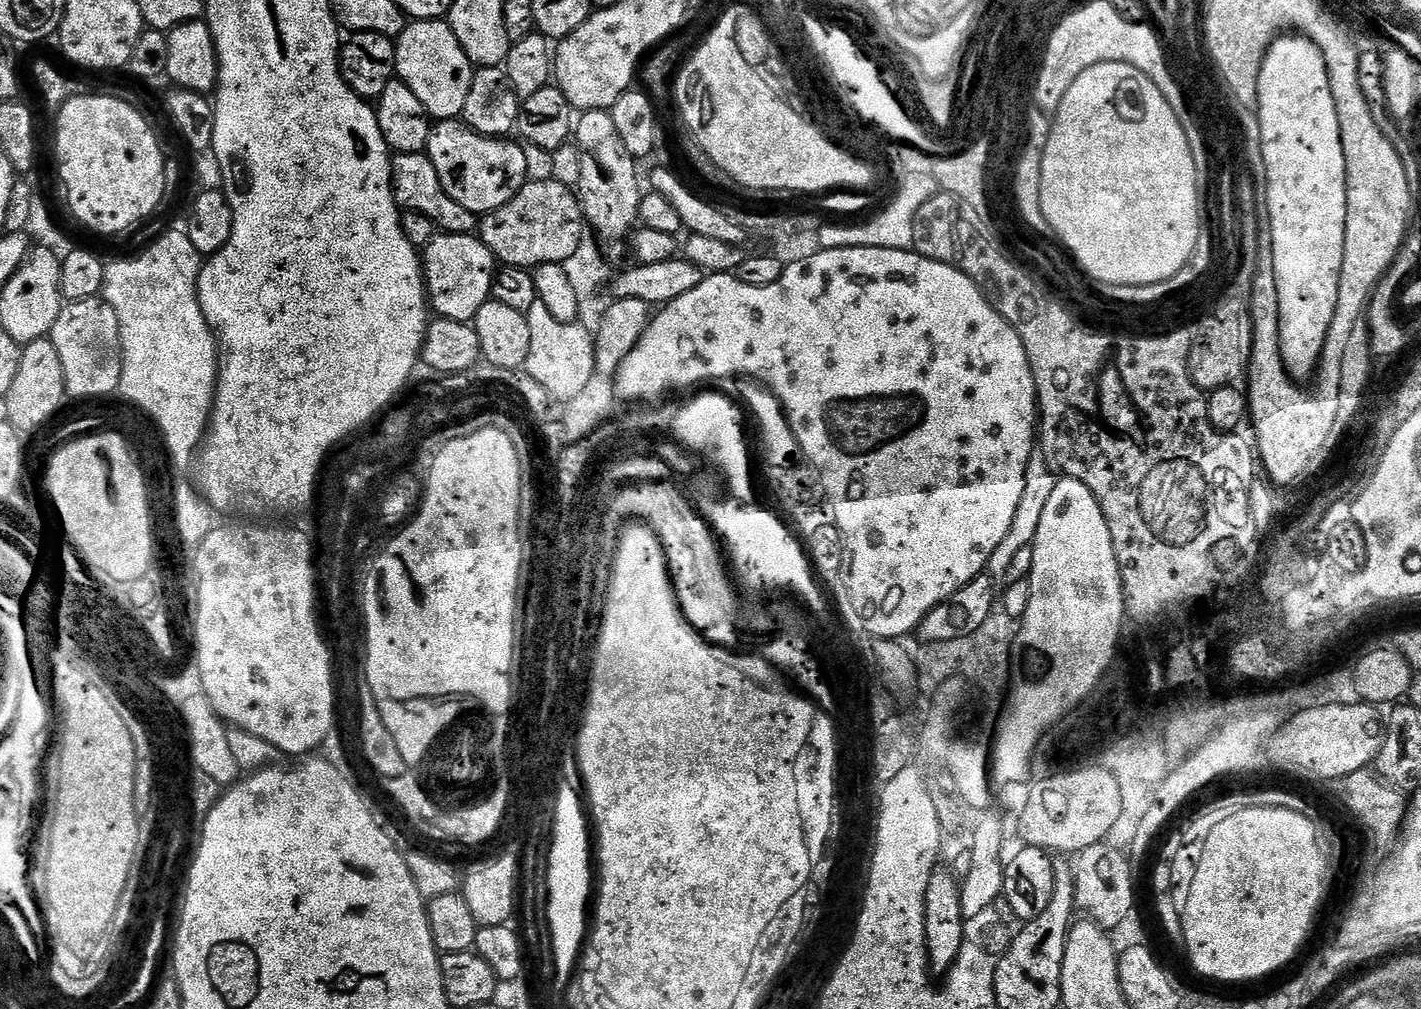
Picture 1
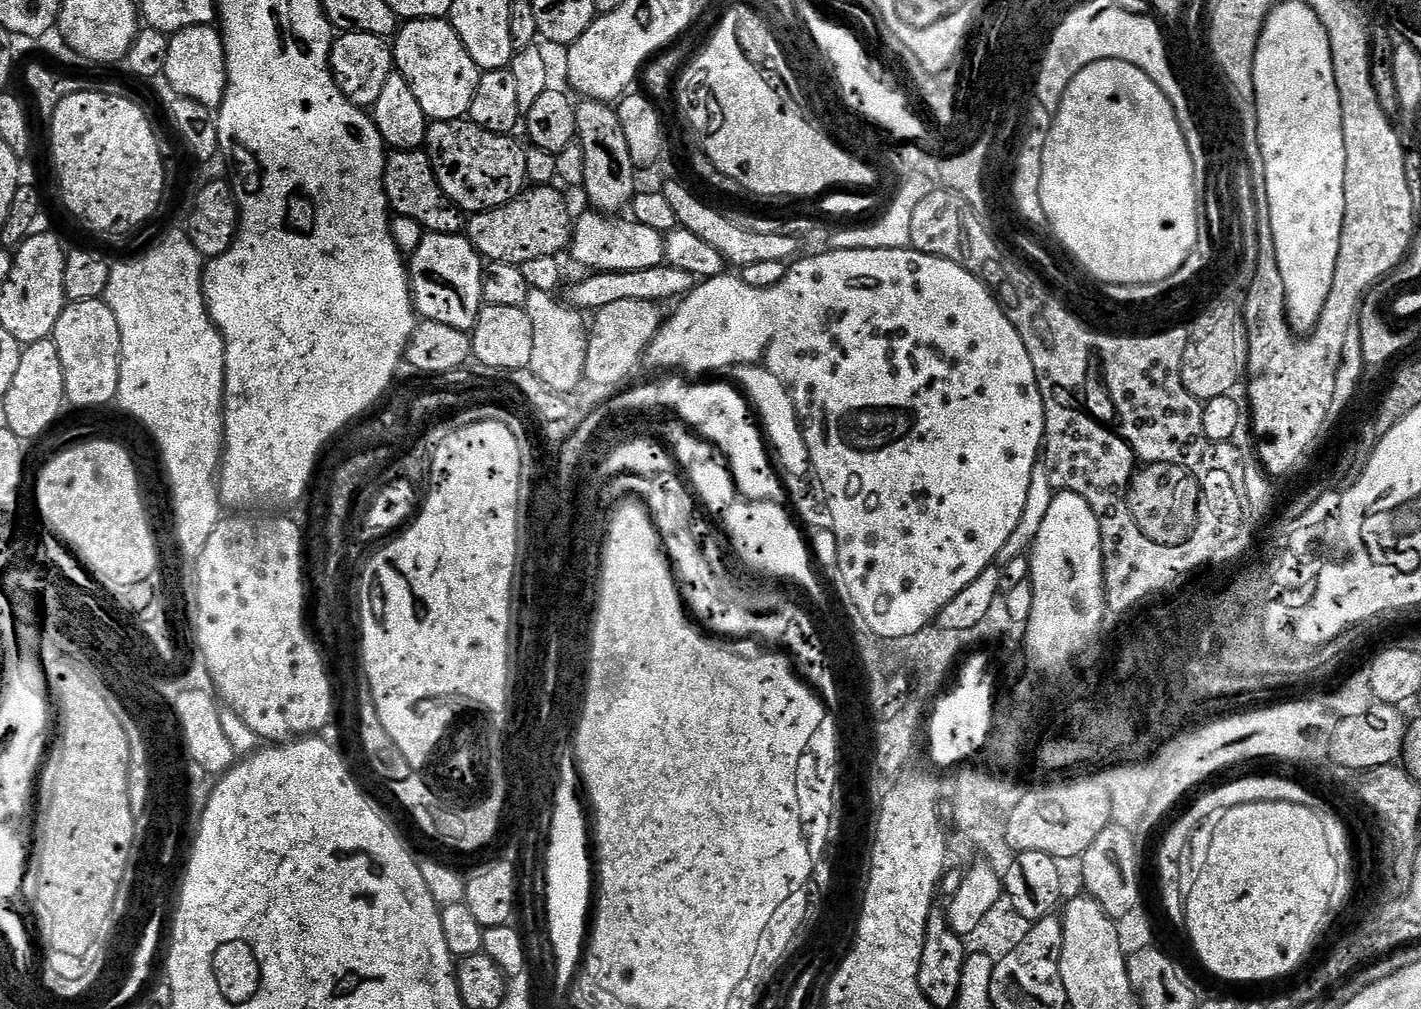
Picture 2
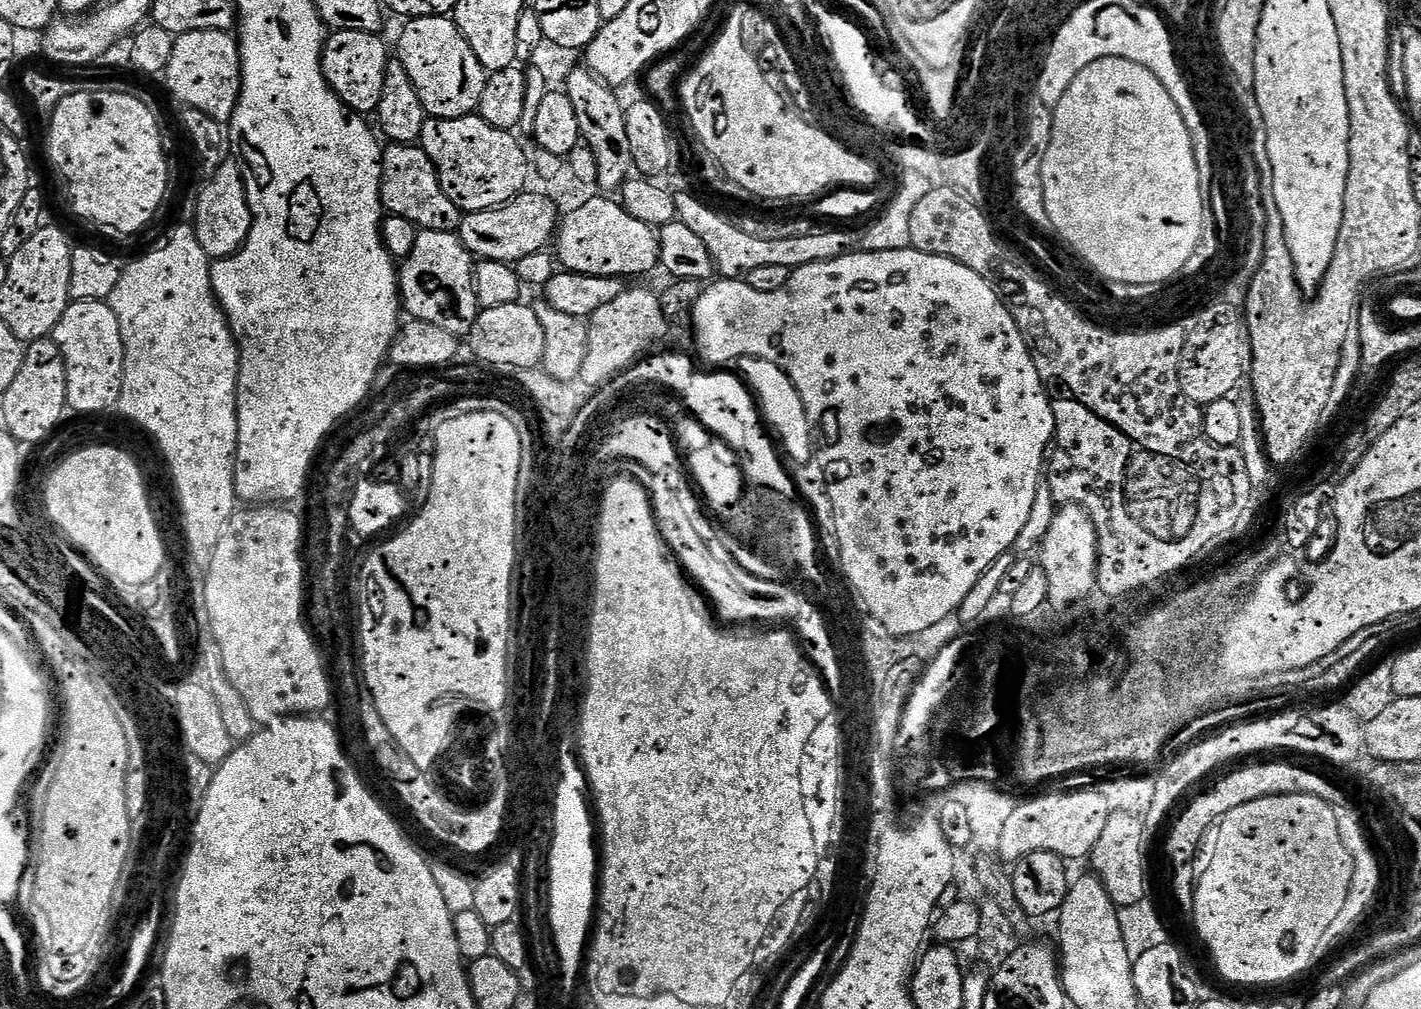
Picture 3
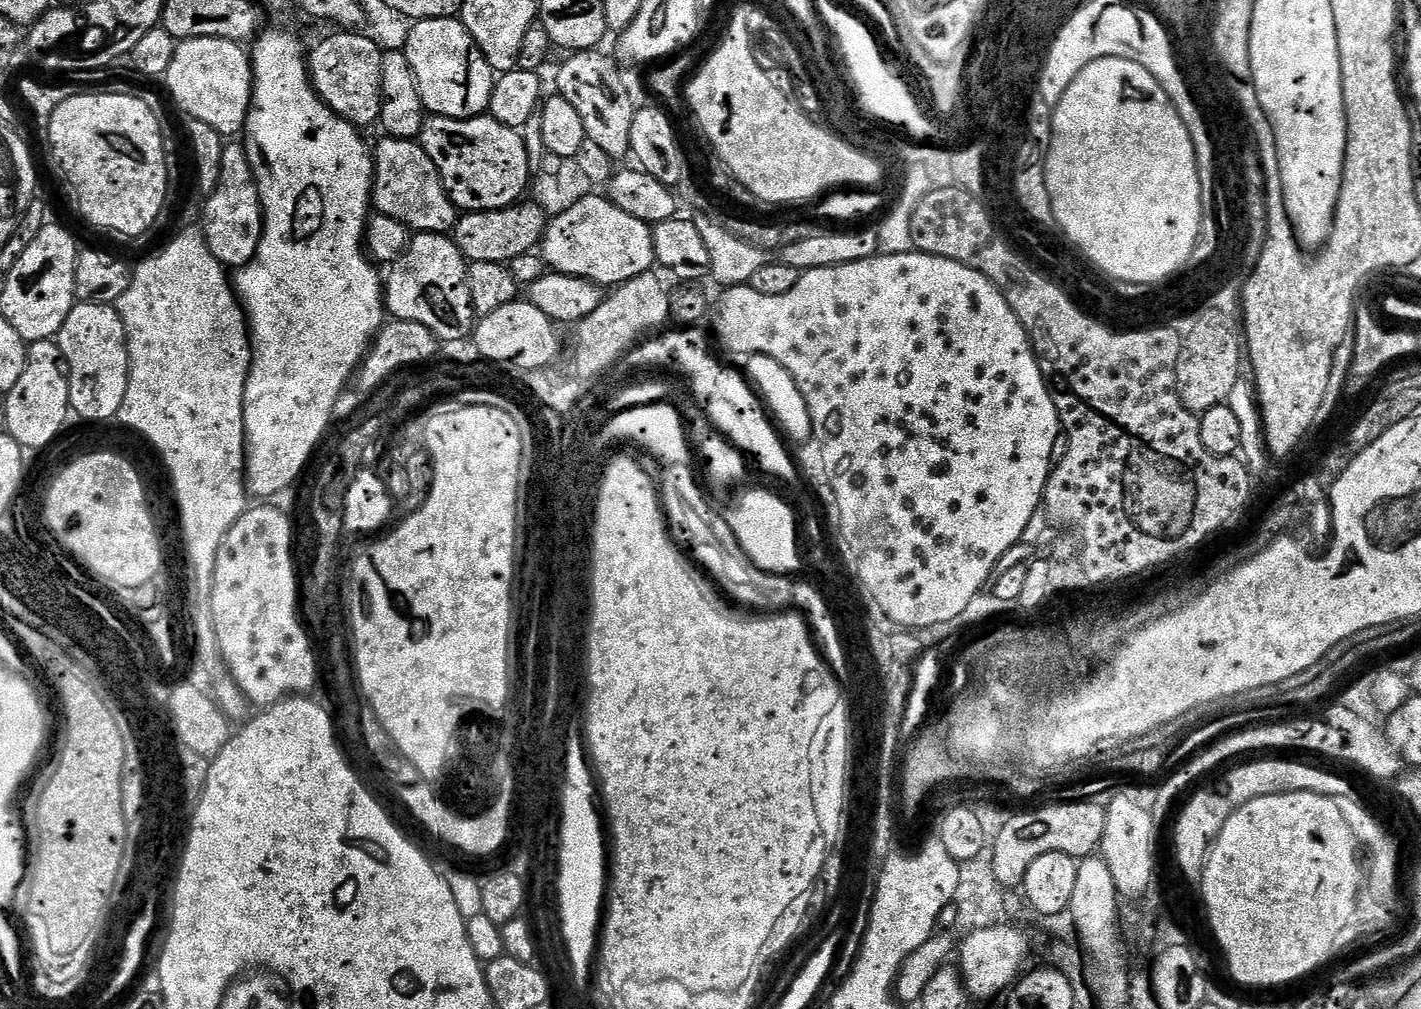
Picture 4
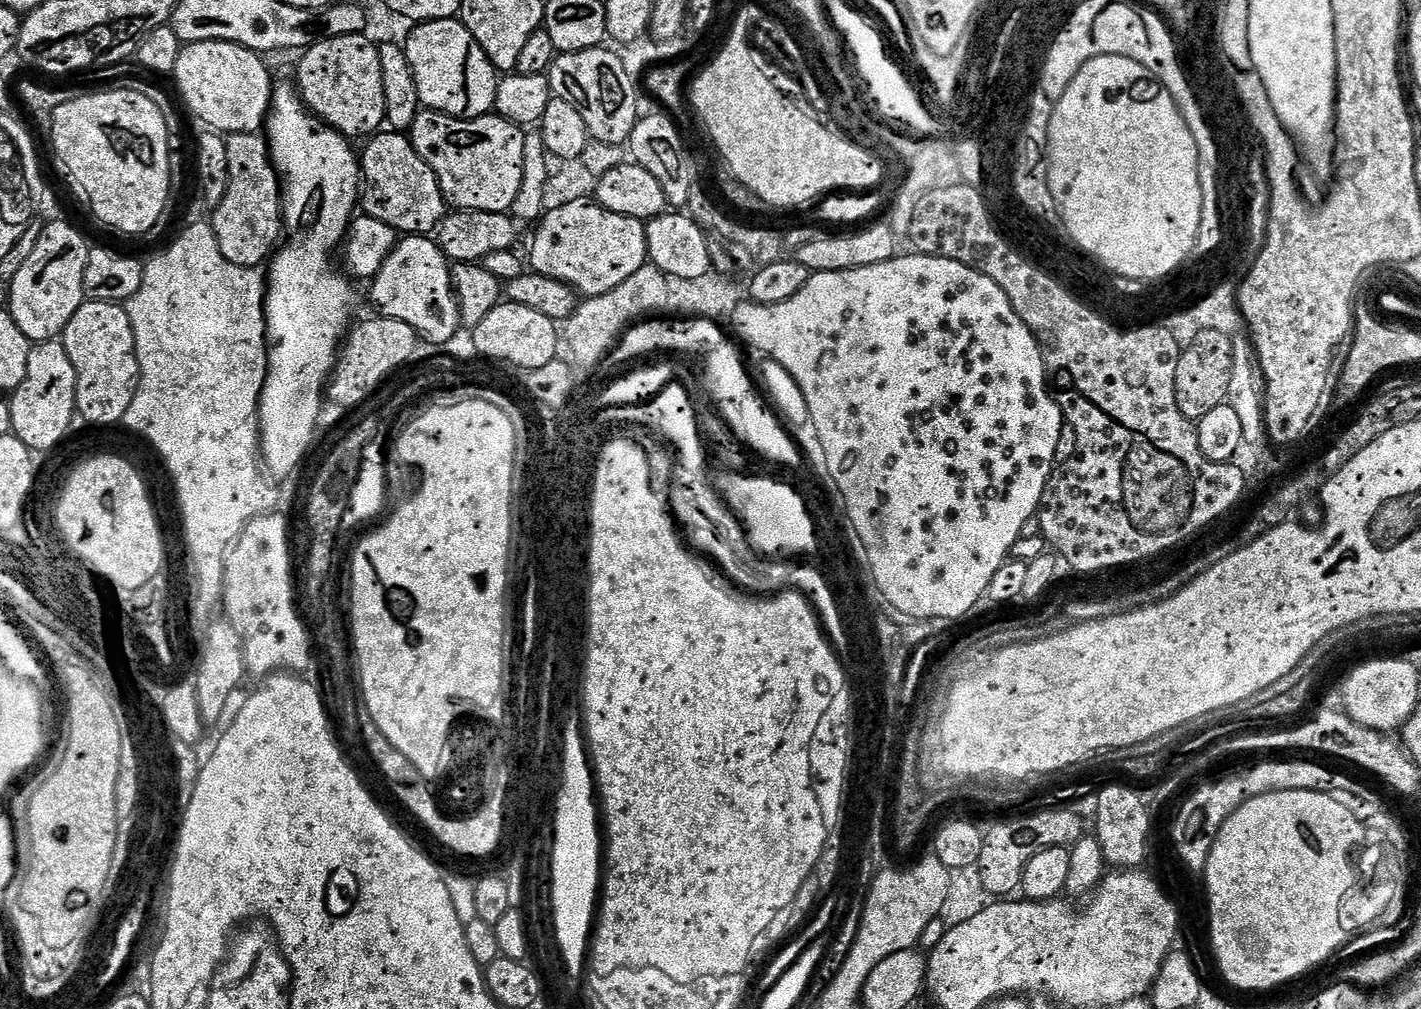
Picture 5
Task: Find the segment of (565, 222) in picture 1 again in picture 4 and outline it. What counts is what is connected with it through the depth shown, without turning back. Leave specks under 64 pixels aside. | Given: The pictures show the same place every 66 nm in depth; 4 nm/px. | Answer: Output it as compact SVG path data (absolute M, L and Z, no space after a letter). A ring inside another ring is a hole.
M517 202L511 208L499 208L493 212L461 215L456 222L454 239L465 260L503 264L519 255L531 253L543 241L546 213L536 203L524 203Z

